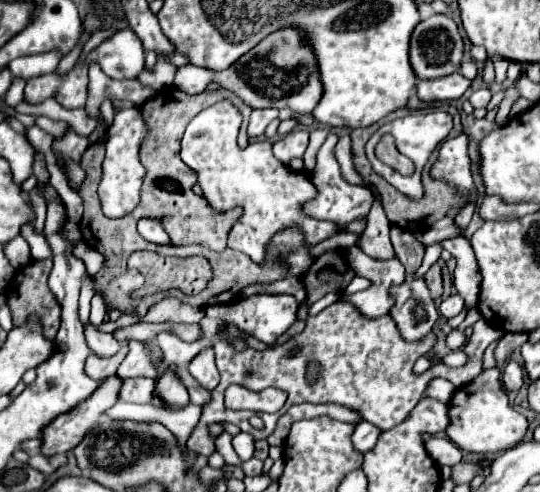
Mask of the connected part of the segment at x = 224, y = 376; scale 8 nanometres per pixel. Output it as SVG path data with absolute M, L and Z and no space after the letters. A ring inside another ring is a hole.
M341 302L331 304L317 316L309 316L307 326L299 336L291 338L285 344L275 344L273 348L269 348L265 352L259 352L253 348L235 352L229 344L225 344L225 340L215 340L213 350L215 350L215 364L219 368L221 382L211 392L211 400L207 404L203 404L199 424L193 428L193 432L187 440L187 446L193 448L193 452L203 454L203 456L213 454L215 438L211 436L209 426L217 424L217 422L237 424L243 432L249 432L255 440L267 438L275 430L277 418L283 416L293 404L301 404L301 402L345 404L349 408L355 408L363 416L363 420L377 424L377 428L391 430L393 426L401 424L411 414L411 410L421 400L421 396L427 388L427 382L433 376L447 378L457 388L473 382L483 372L481 356L483 356L485 348L489 344L497 342L501 336L503 336L503 332L499 332L485 320L477 320L477 324L473 326L471 338L463 346L465 354L469 356L469 364L465 364L463 368L449 368L449 366L439 364L439 366L429 368L429 374L425 372L421 376L415 376L411 372L411 368L419 356L427 354L433 348L433 344L435 344L433 334L427 336L425 340L419 340L417 344L405 344L397 332L397 326L393 324L391 316L383 316L381 320L365 320L365 318L357 316L357 312L353 312L353 308L349 308L349 304L341 304ZM295 348L297 348L297 352L291 354ZM309 362L317 362L317 366L319 366L317 382L307 380L307 364ZM231 384L247 386L253 392L275 386L275 388L285 390L289 394L289 398L279 412L275 412L275 414L261 412L259 418L263 420L263 428L257 430L249 424L249 418L253 416L251 410L227 410L225 408L223 392Z

